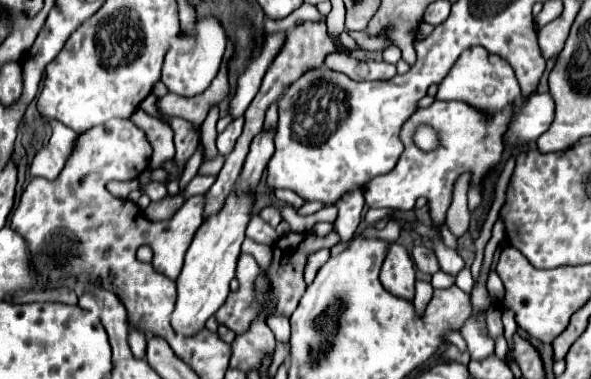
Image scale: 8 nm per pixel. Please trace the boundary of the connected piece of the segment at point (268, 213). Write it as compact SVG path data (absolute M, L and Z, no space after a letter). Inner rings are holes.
M273 205L263 207L263 209L259 211L259 215L261 215L261 219L263 219L263 221L267 221L271 227L277 227L277 225L279 225L279 221L281 221L281 213L279 213L279 209L277 209L277 207L273 207Z

